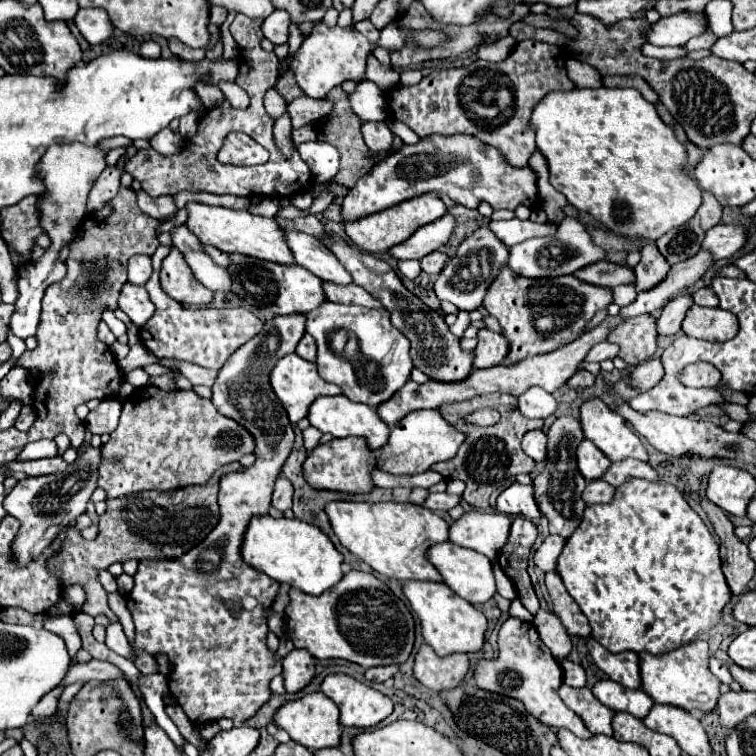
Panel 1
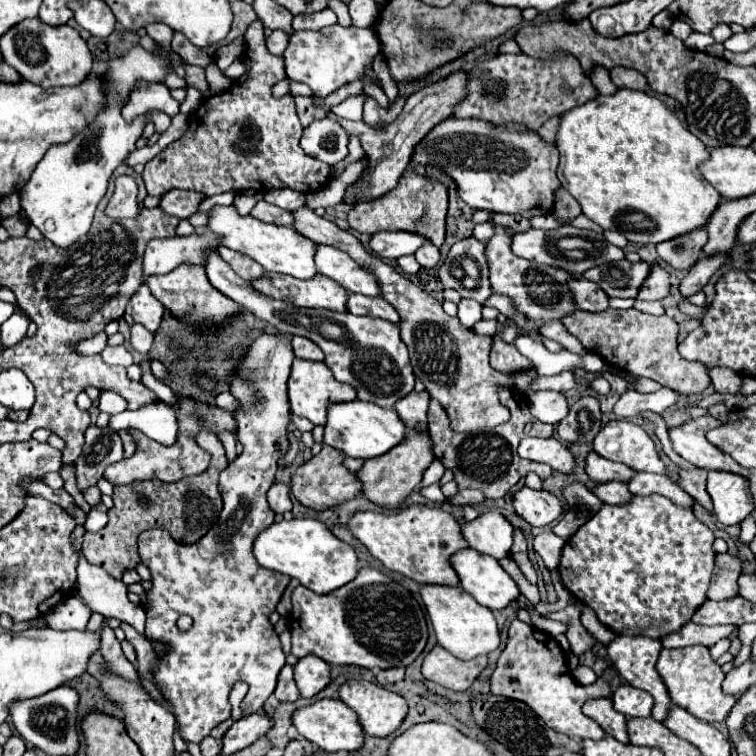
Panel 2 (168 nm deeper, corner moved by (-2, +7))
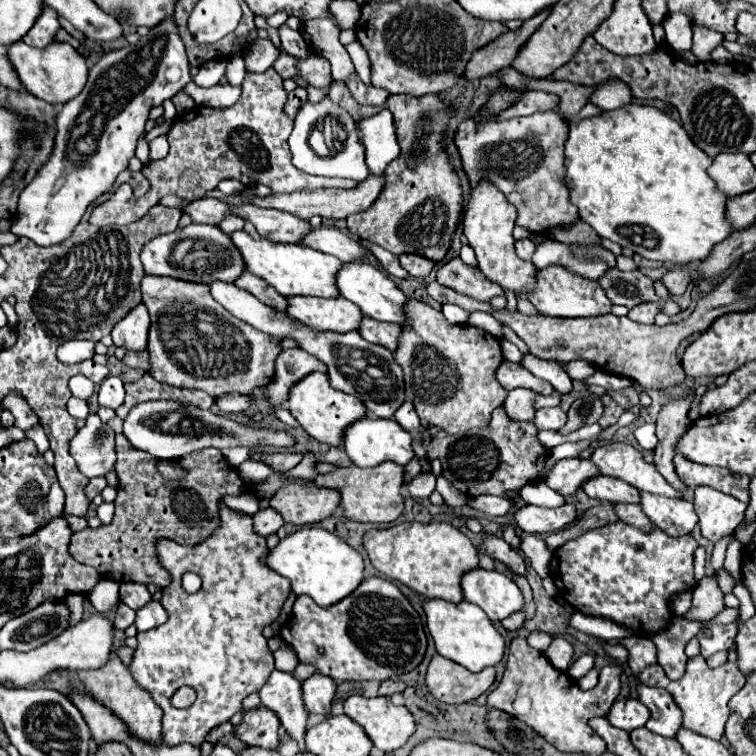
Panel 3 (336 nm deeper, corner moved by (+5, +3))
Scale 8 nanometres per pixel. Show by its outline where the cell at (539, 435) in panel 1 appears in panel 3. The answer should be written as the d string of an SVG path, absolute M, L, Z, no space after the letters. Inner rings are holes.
M560 459L556 461L546 477L546 485L560 495L572 495L586 479L598 475L600 471L590 459Z

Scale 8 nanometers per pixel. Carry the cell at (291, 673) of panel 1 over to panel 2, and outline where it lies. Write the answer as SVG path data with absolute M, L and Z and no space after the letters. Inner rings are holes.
M303 657L295 665L295 681L299 685L301 697L313 699L331 683L331 665L319 661L319 657Z

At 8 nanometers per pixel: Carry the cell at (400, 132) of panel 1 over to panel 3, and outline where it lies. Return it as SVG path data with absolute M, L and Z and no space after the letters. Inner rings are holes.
M314 19L306 21L302 27L302 35L318 55L326 57L332 65L334 81L346 81L354 73L354 65L346 47L340 43L340 29L332 23L332 19Z

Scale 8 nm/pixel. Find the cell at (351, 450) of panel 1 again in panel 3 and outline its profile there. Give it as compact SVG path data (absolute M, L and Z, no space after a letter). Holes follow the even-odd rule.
M310 481L308 485L304 485L304 483L288 483L280 491L274 493L270 505L284 517L284 521L290 521L290 523L302 527L302 525L318 523L318 521L330 517L332 513L336 513L338 507L340 507L340 491L318 487L314 481Z

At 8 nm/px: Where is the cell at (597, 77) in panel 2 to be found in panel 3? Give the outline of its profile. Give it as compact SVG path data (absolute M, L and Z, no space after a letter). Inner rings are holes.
M608 81L604 85L600 85L594 95L590 97L590 103L598 105L602 111L608 109L618 109L622 105L628 105L632 101L632 93L630 87L622 81Z

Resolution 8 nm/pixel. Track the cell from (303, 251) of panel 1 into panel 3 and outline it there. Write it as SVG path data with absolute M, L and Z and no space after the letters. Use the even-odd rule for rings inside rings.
M344 263L342 269L336 273L336 285L338 285L340 295L352 301L354 305L358 305L364 315L378 321L392 321L398 325L404 323L402 307L406 303L406 295L394 285L394 281L390 281L376 267L366 265L366 263Z

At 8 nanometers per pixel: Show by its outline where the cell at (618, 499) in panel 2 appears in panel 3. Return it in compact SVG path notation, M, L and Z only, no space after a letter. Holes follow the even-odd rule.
M614 505L614 511L616 511L618 519L622 519L624 523L630 523L630 525L644 529L644 531L652 529L650 519L644 515L640 505Z

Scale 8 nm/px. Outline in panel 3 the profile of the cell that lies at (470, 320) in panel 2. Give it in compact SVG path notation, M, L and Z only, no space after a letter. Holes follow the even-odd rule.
M480 311L468 313L468 321L466 323L476 327L476 329L484 329L484 331L492 333L494 337L502 337L502 327L490 313L480 313Z

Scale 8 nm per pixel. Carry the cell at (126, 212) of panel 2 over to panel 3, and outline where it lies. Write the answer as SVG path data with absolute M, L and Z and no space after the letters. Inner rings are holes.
M274 69L264 73L246 73L242 95L236 105L228 109L204 105L194 107L174 121L168 133L168 155L162 161L150 161L142 167L144 177L150 181L150 191L144 197L135 198L132 187L122 183L114 195L94 207L90 223L96 227L129 225L170 193L184 201L202 199L206 193L214 191L222 179L236 179L246 187L262 183L276 193L320 187L354 187L356 183L352 179L308 175L292 165L288 137L294 121L284 113L284 103L286 91L282 87L282 77L278 77Z

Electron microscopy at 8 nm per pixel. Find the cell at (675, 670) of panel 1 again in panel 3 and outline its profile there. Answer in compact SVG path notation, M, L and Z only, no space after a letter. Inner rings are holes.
M696 655L692 659L688 659L688 665L686 665L686 673L672 681L666 677L664 669L660 665L650 665L648 669L644 669L640 673L640 679L646 683L646 685L654 685L654 687L662 687L666 689L676 705L682 709L684 713L684 727L692 729L694 733L700 733L704 737L710 737L710 739L720 739L724 735L724 723L730 715L730 709L728 709L728 701L730 697L740 691L744 687L744 675L738 671L736 663L724 663L716 669L710 669L704 661L702 655Z

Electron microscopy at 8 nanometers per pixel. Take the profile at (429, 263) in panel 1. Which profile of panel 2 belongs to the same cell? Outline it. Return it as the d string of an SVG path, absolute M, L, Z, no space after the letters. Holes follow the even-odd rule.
M423 243L417 251L415 251L415 259L419 261L419 265L423 269L433 269L439 265L439 249L431 243Z

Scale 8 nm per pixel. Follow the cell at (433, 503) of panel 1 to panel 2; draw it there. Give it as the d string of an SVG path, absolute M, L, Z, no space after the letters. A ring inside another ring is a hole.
M465 489L465 491L459 491L451 503L453 505L477 505L477 503L485 503L487 501L487 495L481 493L479 489Z

